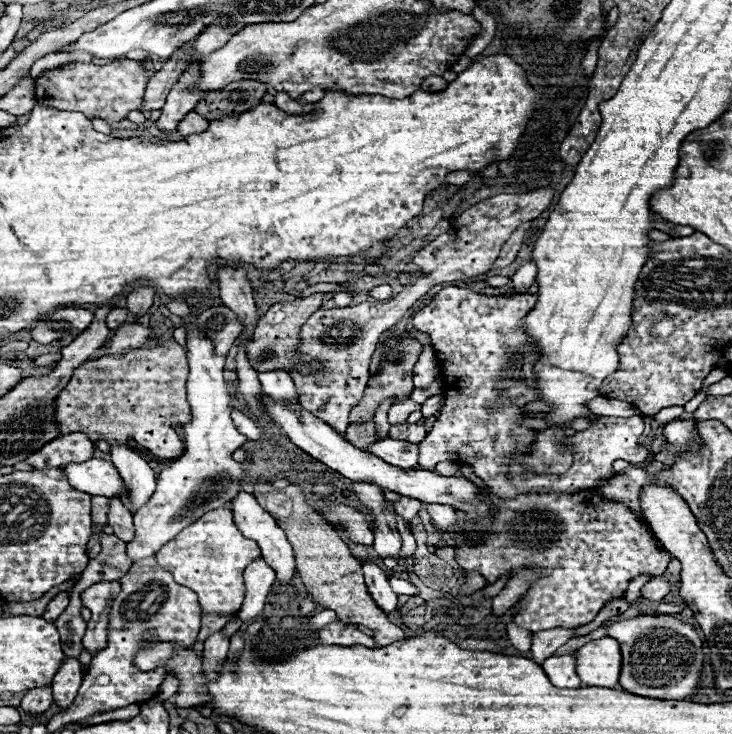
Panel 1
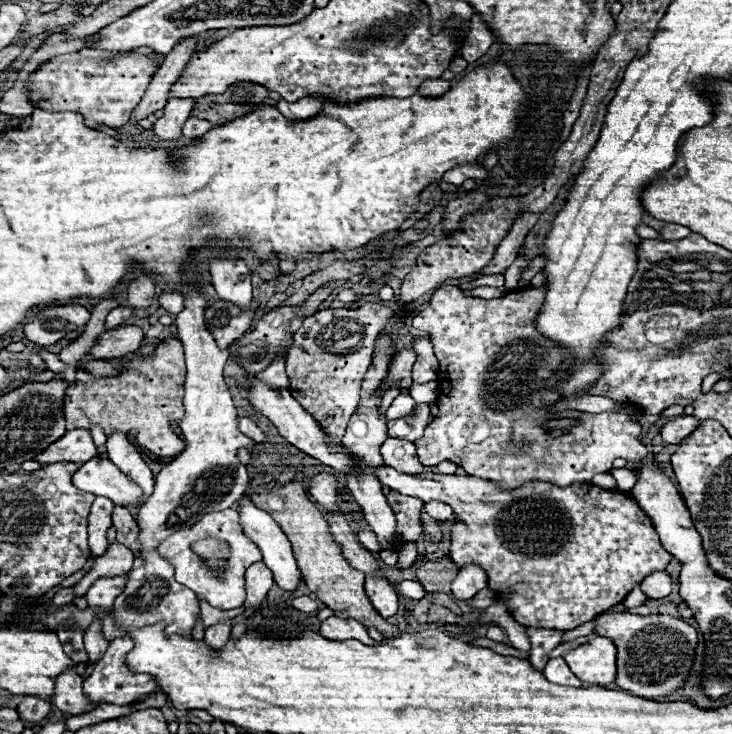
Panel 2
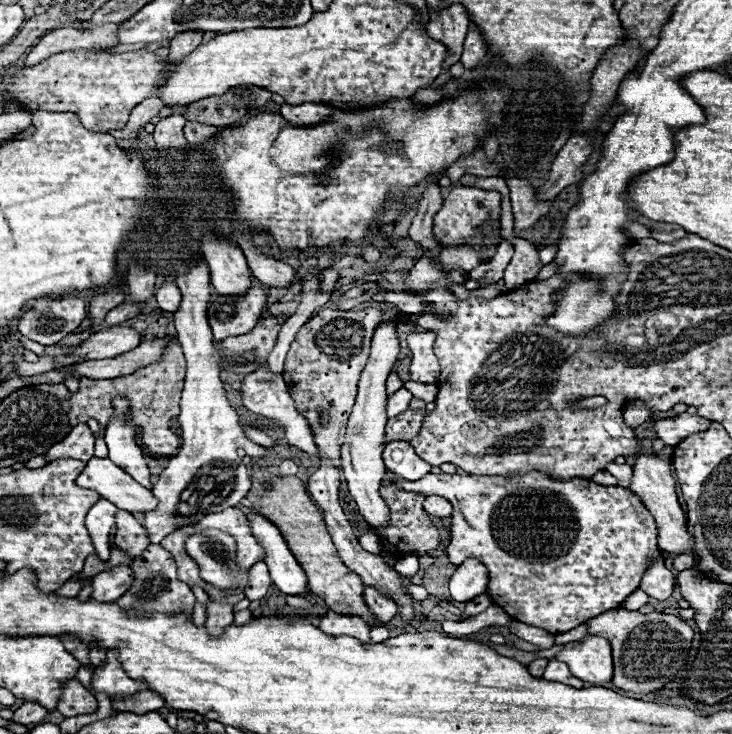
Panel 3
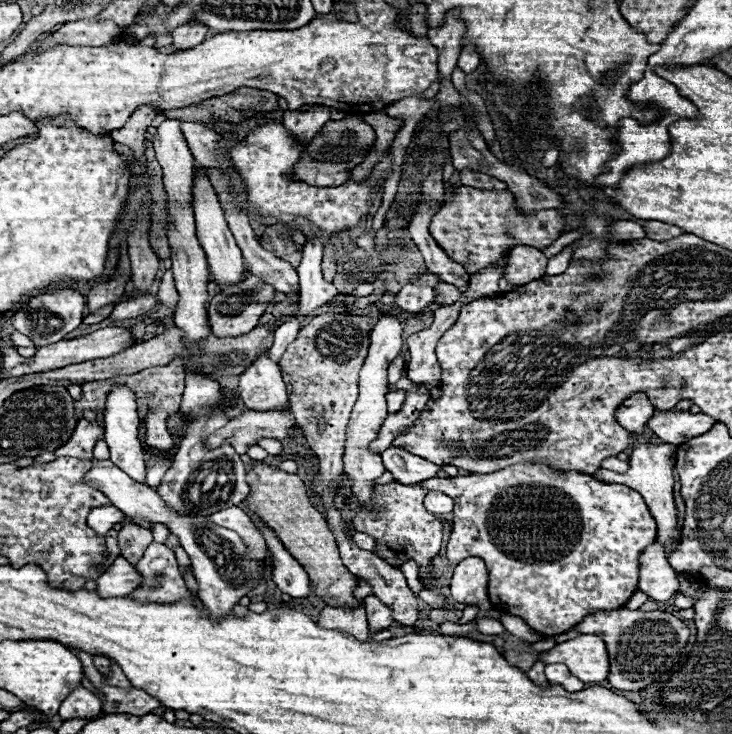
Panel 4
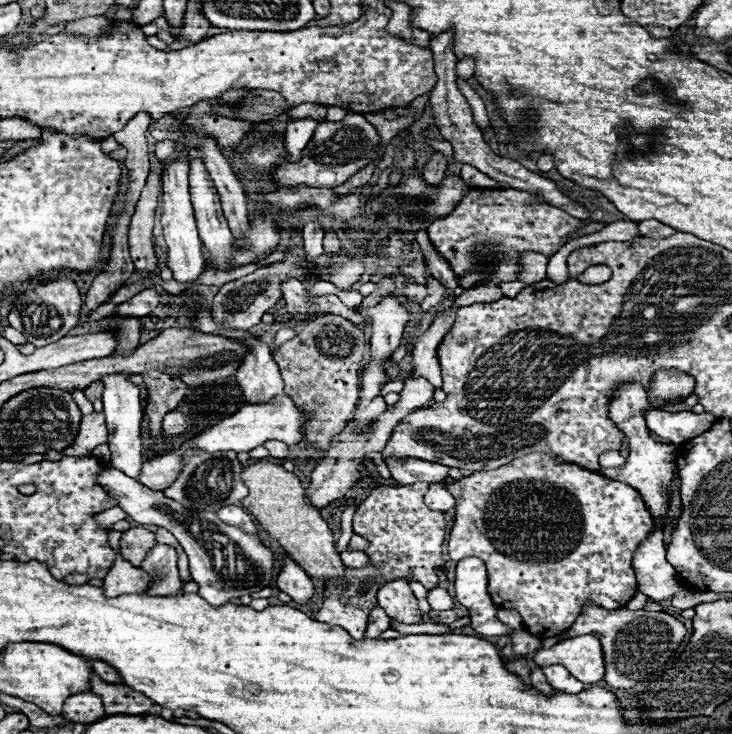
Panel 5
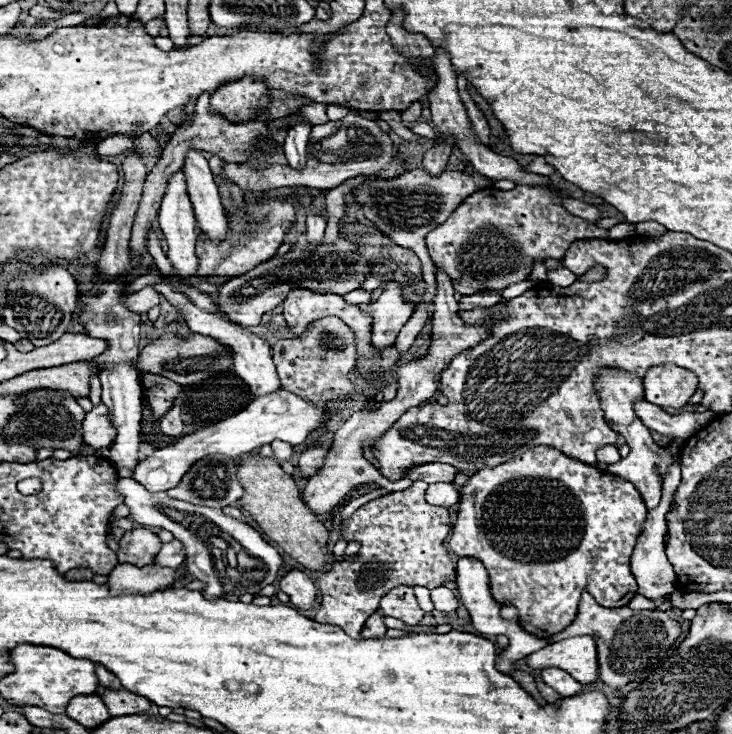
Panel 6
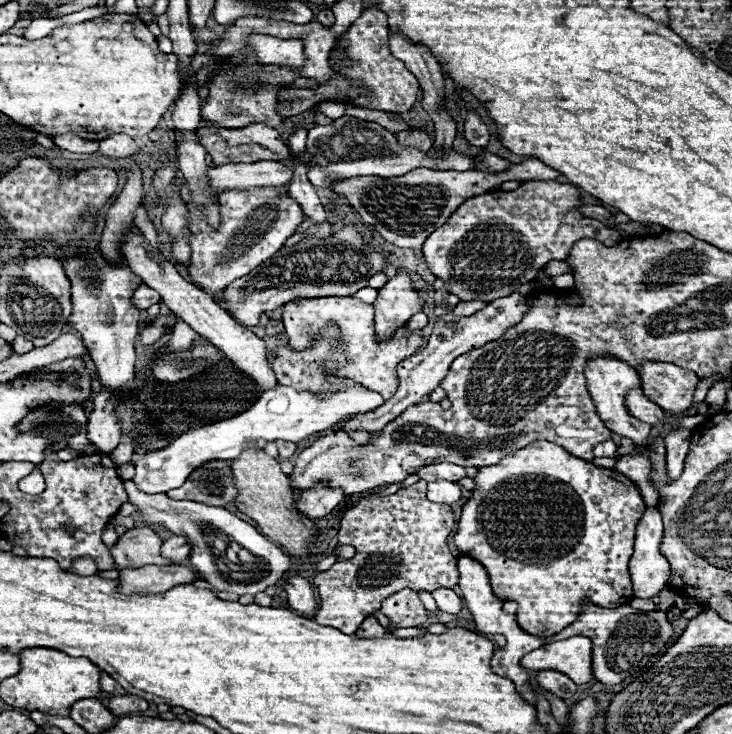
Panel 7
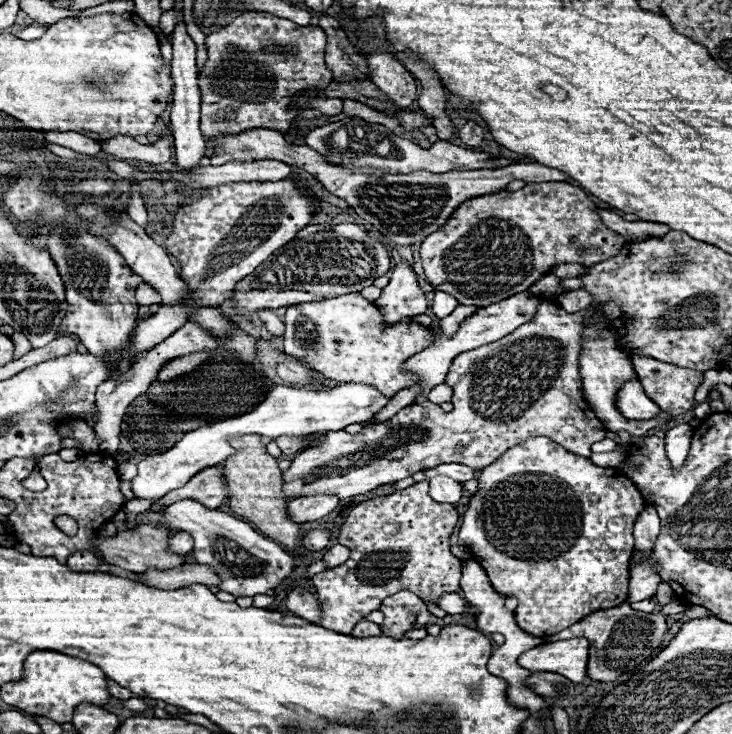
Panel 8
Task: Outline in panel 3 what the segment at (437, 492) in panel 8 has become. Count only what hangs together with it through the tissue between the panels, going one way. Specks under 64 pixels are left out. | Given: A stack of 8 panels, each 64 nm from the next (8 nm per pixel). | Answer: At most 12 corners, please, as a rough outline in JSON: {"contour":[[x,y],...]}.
{"contour":[[440,496],[424,500],[424,510],[436,518],[450,516],[448,504]]}

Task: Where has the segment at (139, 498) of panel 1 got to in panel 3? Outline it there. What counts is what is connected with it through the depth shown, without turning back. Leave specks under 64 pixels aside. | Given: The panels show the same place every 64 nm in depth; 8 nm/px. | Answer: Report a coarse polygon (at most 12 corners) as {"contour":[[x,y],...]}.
{"contour":[[116,398],[116,416],[104,440],[108,458],[144,488],[152,490],[150,470],[134,426],[126,422],[128,400]]}

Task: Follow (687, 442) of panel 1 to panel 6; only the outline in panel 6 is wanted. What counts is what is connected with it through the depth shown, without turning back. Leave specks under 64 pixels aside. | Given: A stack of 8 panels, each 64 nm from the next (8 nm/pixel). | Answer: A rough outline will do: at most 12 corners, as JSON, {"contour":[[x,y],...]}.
{"contour":[[636,402],[636,414],[650,430],[688,440],[716,418],[682,412],[670,416],[660,406]]}

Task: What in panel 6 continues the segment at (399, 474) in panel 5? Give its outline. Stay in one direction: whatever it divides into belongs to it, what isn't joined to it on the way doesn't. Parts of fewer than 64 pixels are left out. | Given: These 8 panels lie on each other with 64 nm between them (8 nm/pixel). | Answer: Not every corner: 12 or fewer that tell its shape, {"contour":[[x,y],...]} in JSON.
{"contour":[[440,462],[408,468],[412,482],[452,482],[458,468]]}

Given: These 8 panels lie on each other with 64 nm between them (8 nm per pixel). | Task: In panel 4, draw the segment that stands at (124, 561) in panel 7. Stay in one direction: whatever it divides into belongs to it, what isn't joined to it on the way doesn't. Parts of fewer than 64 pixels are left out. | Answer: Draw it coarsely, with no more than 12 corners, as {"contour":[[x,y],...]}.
{"contour":[[122,518],[118,532],[120,556],[136,564],[152,532]]}

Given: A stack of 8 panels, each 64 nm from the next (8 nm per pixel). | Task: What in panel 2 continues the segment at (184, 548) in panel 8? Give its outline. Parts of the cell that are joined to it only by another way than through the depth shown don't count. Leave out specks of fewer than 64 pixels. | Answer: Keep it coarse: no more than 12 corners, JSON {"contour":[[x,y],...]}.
{"contour":[[156,550],[136,556],[116,626],[192,636],[198,596]]}

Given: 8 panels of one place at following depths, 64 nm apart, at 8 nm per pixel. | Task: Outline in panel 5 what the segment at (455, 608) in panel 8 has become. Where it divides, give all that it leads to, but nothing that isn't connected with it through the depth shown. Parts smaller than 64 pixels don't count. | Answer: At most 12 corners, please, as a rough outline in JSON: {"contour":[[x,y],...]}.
{"contour":[[444,588],[428,590],[432,610],[452,608],[452,596]]}

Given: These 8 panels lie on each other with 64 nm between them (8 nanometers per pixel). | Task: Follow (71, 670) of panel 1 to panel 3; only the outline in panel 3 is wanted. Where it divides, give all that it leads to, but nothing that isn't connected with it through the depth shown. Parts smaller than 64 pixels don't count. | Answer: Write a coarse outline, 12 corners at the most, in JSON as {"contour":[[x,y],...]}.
{"contour":[[76,678],[62,684],[56,708],[70,718],[96,712],[96,698]]}

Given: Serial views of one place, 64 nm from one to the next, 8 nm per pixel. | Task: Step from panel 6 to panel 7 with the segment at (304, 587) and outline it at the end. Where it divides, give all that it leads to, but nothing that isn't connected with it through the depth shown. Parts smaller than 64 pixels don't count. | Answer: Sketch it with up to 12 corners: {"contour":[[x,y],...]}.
{"contour":[[292,576],[282,586],[292,610],[310,614],[316,608],[312,584]]}

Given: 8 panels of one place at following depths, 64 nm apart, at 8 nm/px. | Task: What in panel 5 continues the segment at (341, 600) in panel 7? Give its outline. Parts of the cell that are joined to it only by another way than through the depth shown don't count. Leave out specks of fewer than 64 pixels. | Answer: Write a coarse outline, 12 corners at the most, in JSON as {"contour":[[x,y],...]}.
{"contour":[[426,482],[376,486],[354,514],[370,566],[328,582],[316,620],[362,640],[394,578],[428,590],[446,520]]}

